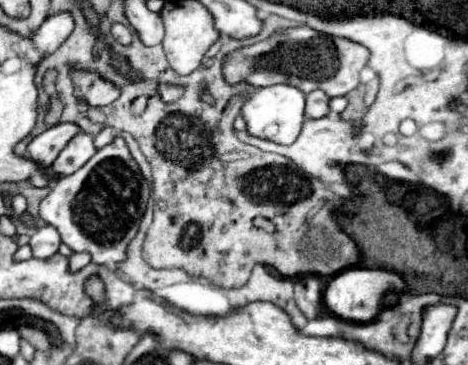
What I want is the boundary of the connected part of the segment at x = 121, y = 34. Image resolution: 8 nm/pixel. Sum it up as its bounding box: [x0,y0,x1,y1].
[111,23,131,45]

